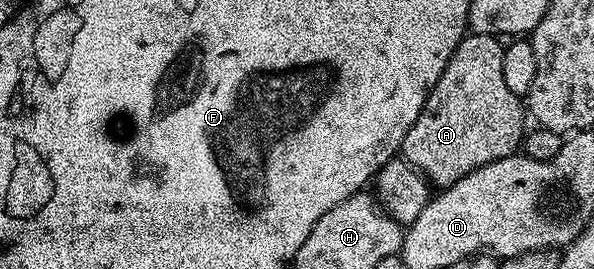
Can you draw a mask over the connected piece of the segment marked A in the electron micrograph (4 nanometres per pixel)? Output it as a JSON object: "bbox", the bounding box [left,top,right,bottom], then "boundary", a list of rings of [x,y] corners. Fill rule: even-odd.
{"bbox":[402,32,526,187],"boundary":[[[469,32],[465,35],[454,55],[450,55],[450,63],[446,63],[446,71],[434,83],[429,91],[424,109],[418,115],[414,127],[406,131],[406,139],[402,156],[410,162],[413,169],[436,187],[447,187],[458,183],[458,179],[466,179],[470,171],[478,171],[478,167],[486,167],[486,163],[494,163],[498,159],[513,156],[521,148],[526,132],[526,109],[521,98],[506,87],[506,79],[502,79],[502,55],[504,45],[490,35]]]}

